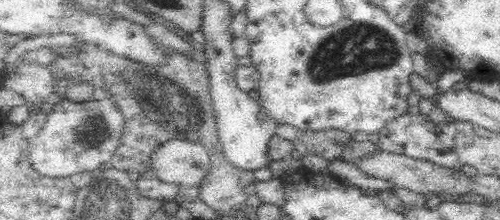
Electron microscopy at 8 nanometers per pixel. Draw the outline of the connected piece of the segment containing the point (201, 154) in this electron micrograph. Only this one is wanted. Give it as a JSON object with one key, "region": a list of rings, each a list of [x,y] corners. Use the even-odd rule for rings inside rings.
{"region":[[[175,138],[165,141],[153,154],[152,169],[163,182],[194,187],[200,185],[211,170],[211,161],[202,144]]]}

